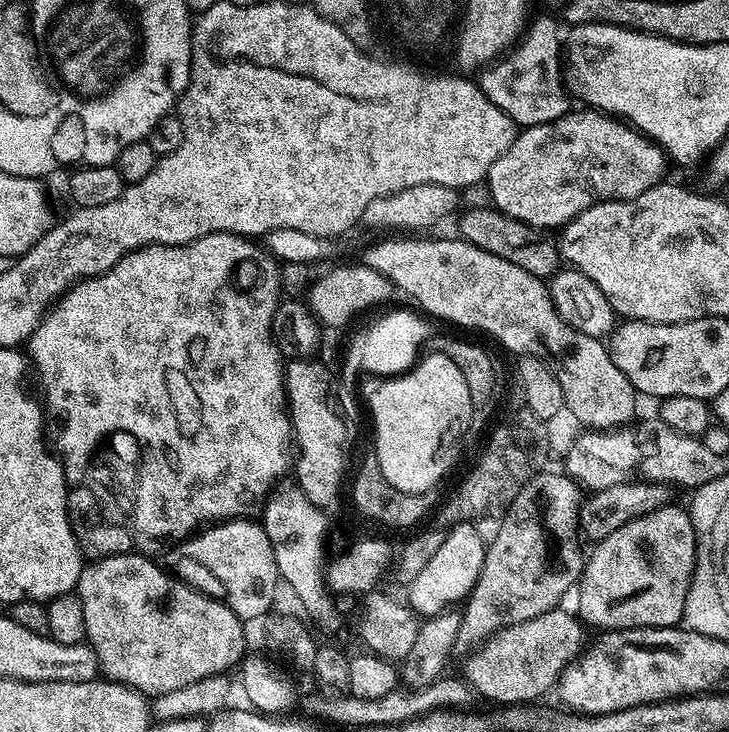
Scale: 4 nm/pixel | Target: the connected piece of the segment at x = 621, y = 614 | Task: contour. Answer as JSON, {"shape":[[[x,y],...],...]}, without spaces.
{"shape":[[[665,506],[646,514],[642,518],[634,518],[626,522],[626,526],[618,526],[614,534],[610,534],[606,539],[599,541],[596,548],[587,557],[583,573],[578,581],[578,592],[580,588],[580,612],[578,616],[585,625],[600,628],[599,630],[619,630],[621,628],[675,628],[684,619],[684,607],[686,606],[686,594],[692,585],[692,575],[696,565],[696,531],[692,525],[692,517],[687,511],[680,508]]]}

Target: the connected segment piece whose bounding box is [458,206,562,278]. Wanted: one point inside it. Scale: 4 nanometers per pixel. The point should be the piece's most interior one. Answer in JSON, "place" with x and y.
{"place":[489,229]}

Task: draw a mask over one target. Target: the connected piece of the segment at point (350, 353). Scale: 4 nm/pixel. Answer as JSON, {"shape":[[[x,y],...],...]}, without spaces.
{"shape":[[[394,310],[358,329],[350,338],[342,364],[343,383],[354,379],[362,370],[383,378],[397,376],[415,365],[419,350],[432,334],[431,325],[417,311]]]}

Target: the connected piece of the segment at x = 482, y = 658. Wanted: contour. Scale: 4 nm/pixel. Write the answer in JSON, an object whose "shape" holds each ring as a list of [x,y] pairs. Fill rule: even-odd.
{"shape":[[[560,606],[551,608],[538,618],[530,618],[491,636],[468,658],[470,660],[463,673],[467,683],[499,706],[524,706],[539,701],[536,699],[546,695],[551,688],[553,691],[561,674],[585,647],[585,625],[573,613],[572,617],[562,609]]]}

